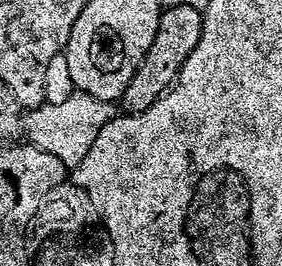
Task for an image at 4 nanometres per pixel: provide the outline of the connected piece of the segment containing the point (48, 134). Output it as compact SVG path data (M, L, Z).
M75 92L62 100L60 104L42 102L24 111L21 119L21 128L26 138L32 145L43 152L51 152L67 168L72 168L87 156L87 148L95 144L95 136L99 136L99 128L107 124L112 118L118 117L119 110L116 105L107 100L99 100L90 94Z

